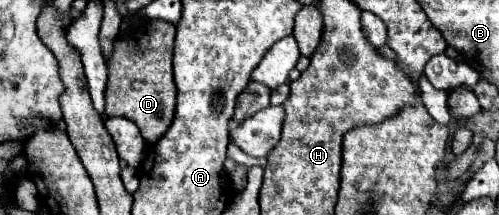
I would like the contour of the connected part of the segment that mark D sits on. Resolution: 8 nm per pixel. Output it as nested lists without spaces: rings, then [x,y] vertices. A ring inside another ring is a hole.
[[[148,24],[114,40],[114,52],[108,62],[106,114],[124,116],[134,122],[148,144],[156,144],[170,128],[176,112],[176,86],[172,76],[174,24]]]

